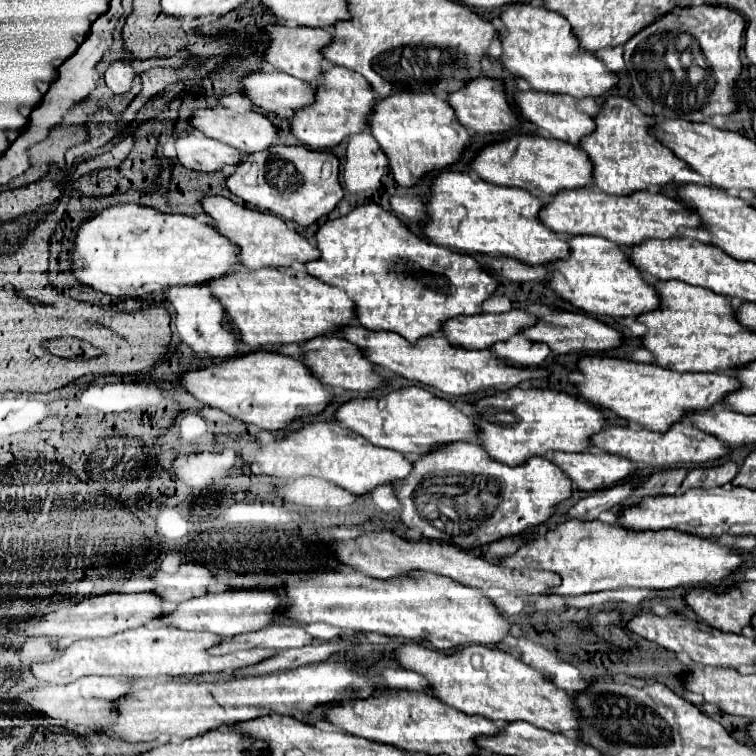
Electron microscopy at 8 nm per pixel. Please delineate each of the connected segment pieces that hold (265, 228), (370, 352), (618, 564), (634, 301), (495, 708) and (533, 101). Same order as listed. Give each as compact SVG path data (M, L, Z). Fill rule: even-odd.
M203 196L201 206L203 206L203 212L207 216L211 216L213 228L219 234L227 236L227 240L231 240L239 248L239 262L241 262L241 266L245 266L249 270L263 268L263 266L273 266L273 268L291 266L293 262L303 264L303 262L319 258L317 248L311 246L303 236L299 236L279 216L239 206L231 198L225 198L225 196Z
M347 326L339 328L339 334L355 344L373 364L381 364L383 368L405 376L407 380L421 382L427 386L433 386L445 394L467 394L477 390L507 390L517 386L523 380L545 376L543 370L517 370L513 366L507 366L491 356L489 350L467 350L467 348L455 348L451 346L445 336L423 336L423 340L417 340L411 344L409 340L403 340L403 336L395 332L371 332L363 326ZM465 374L473 374L473 380L467 380Z
M565 520L555 526L555 530L547 530L543 534L535 534L533 540L527 540L521 544L515 552L515 556L523 558L527 568L537 570L549 570L561 576L561 584L557 588L551 588L557 596L579 596L587 592L597 590L615 590L625 586L637 586L637 588L675 588L675 586L721 586L723 580L735 572L741 564L741 558L731 552L725 546L719 546L715 542L709 542L699 536L683 534L677 530L645 530L645 532L633 532L625 530L617 524L605 524L601 520Z
M571 236L567 244L567 258L545 264L549 270L545 286L575 308L597 316L637 316L659 304L657 292L639 276L639 270L627 260L627 254L617 244L599 236Z
M403 644L395 648L395 658L401 668L413 670L427 680L427 692L437 700L465 714L479 714L493 722L523 720L551 732L575 734L579 714L565 690L559 690L545 676L521 662L519 658L487 646L467 646L455 652L435 652L423 644Z
M517 90L513 100L515 100L515 106L519 108L521 116L523 116L525 120L533 122L533 124L535 124L537 128L541 128L543 132L547 132L551 138L577 144L583 136L587 136L587 134L591 134L591 132L595 130L595 122L591 120L591 116L579 112L579 110L575 108L571 96L551 94L551 92L533 92L533 90L521 92L521 90Z

